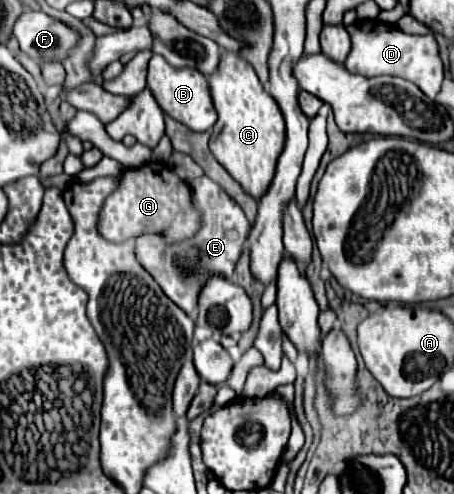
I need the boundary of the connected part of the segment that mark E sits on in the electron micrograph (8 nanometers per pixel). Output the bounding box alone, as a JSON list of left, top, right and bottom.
[136,177,250,311]

